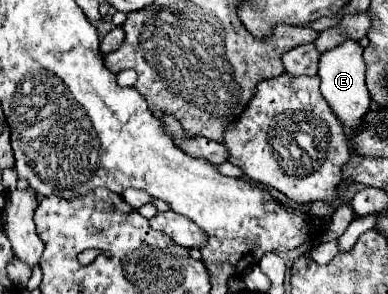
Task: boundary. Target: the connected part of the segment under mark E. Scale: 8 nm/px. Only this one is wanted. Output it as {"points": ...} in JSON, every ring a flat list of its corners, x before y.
{"points":[[343,42,331,52,321,54,319,60,319,78,321,78,321,94,337,120,343,124,345,134,353,134,361,124,363,116,369,112,369,92,365,88,365,62,363,62,363,48,357,42]]}

